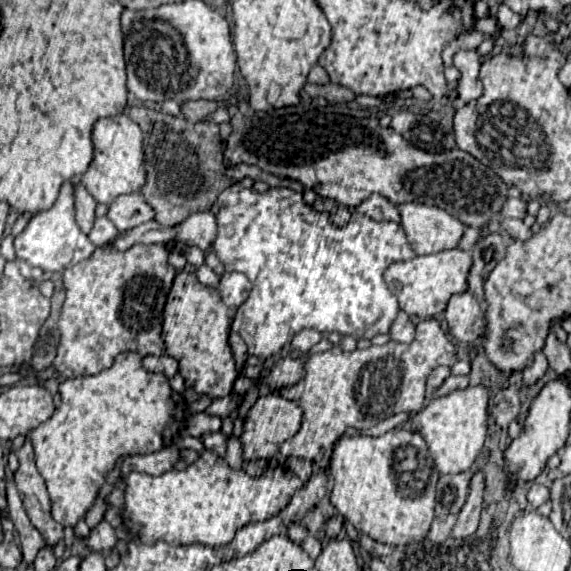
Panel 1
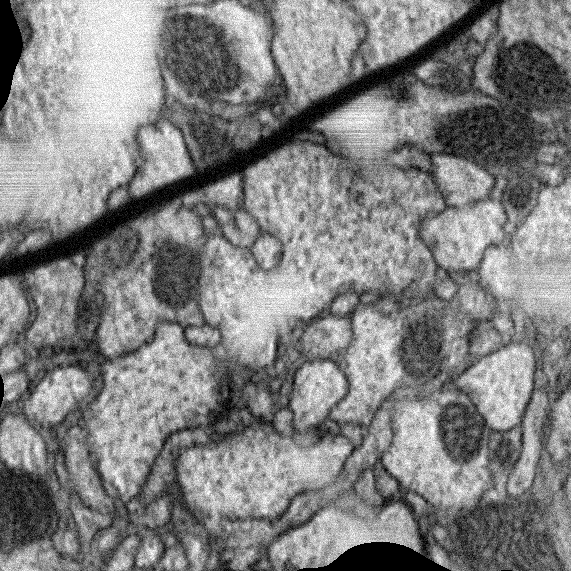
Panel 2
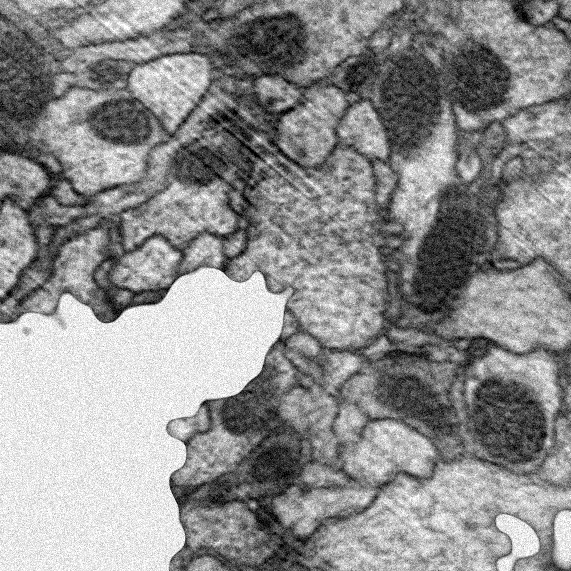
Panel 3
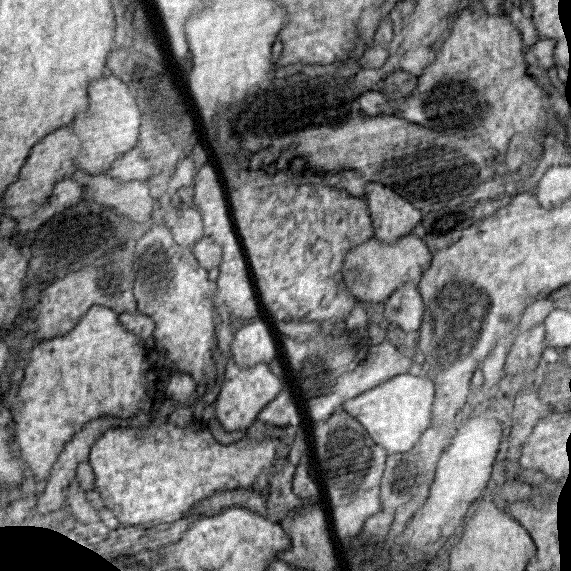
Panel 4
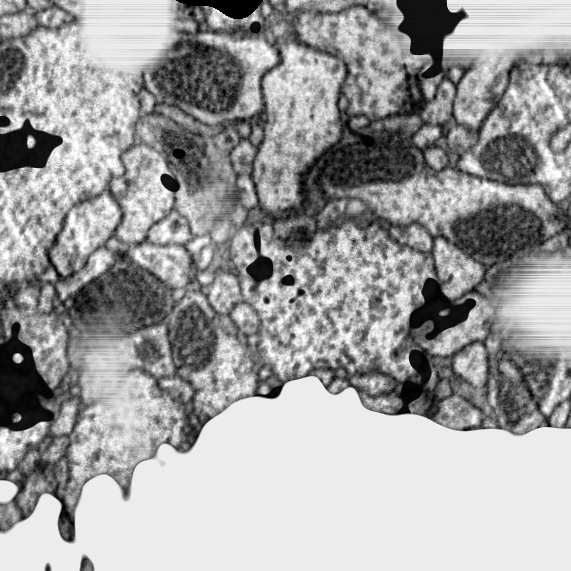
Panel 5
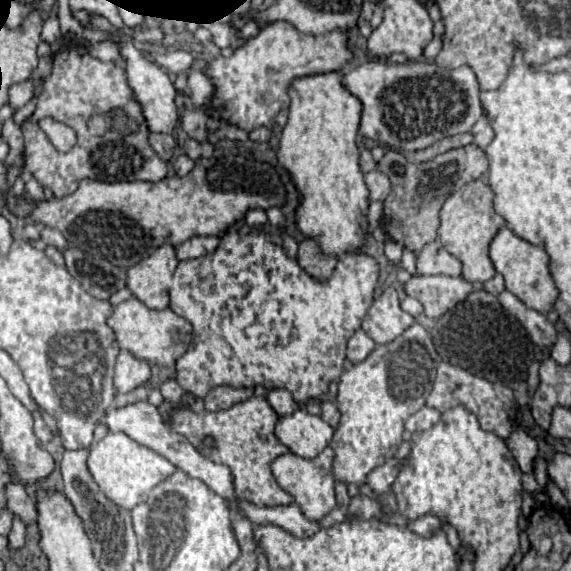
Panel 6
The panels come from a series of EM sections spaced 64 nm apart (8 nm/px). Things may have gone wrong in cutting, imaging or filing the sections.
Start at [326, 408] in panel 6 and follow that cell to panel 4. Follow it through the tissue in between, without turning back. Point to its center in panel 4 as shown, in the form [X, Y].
[224, 337]

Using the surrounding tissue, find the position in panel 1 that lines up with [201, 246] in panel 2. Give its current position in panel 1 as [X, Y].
[168, 280]

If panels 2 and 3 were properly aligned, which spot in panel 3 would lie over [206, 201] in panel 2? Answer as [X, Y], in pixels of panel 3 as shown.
[323, 383]

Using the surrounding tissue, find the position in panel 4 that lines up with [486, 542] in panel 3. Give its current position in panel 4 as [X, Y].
[32, 12]

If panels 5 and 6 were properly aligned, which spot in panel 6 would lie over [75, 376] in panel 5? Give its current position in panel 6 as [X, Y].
[523, 417]

